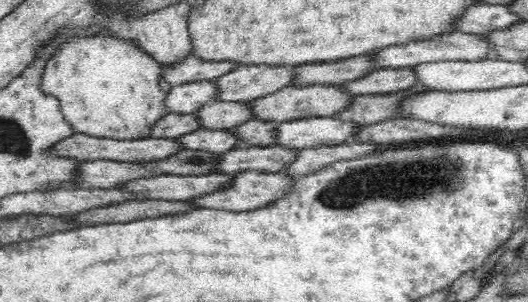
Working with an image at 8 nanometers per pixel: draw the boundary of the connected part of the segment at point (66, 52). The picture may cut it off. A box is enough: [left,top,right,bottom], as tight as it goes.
[42,28,172,141]

